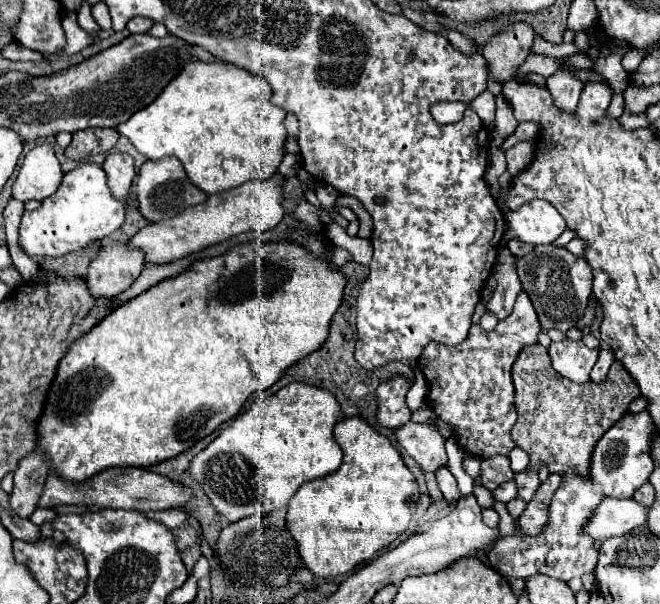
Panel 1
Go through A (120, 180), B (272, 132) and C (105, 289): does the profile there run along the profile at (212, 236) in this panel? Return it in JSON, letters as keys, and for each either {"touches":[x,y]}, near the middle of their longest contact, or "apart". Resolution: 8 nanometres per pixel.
{"A":"apart","B":{"touches":[242,183]},"C":{"touches":[137,248]}}

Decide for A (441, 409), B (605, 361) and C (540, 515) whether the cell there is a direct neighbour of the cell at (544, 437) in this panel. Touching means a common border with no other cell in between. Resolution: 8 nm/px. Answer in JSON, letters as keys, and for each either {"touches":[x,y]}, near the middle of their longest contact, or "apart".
{"A":{"touches":[513,391]},"B":{"touches":[605,376]},"C":{"touches":[535,492]}}

